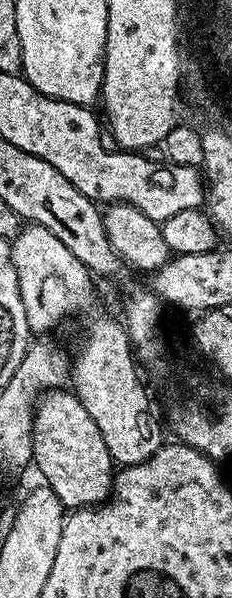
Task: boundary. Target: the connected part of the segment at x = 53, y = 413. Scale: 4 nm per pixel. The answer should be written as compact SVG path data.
M55 388L37 401L33 415L33 464L65 510L103 504L113 490L115 461L107 450L107 442L103 442L103 434L99 434L99 426L95 426L83 402L65 388Z

